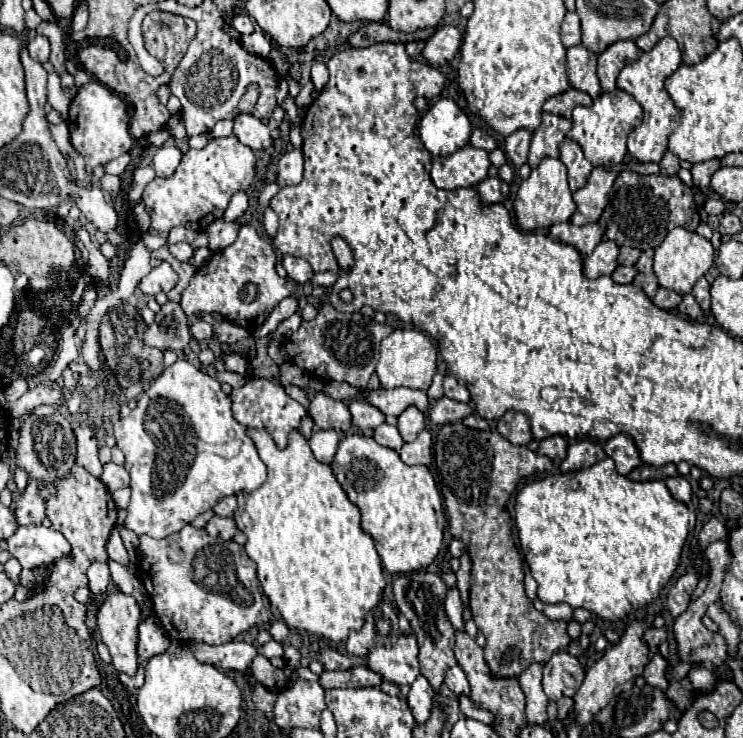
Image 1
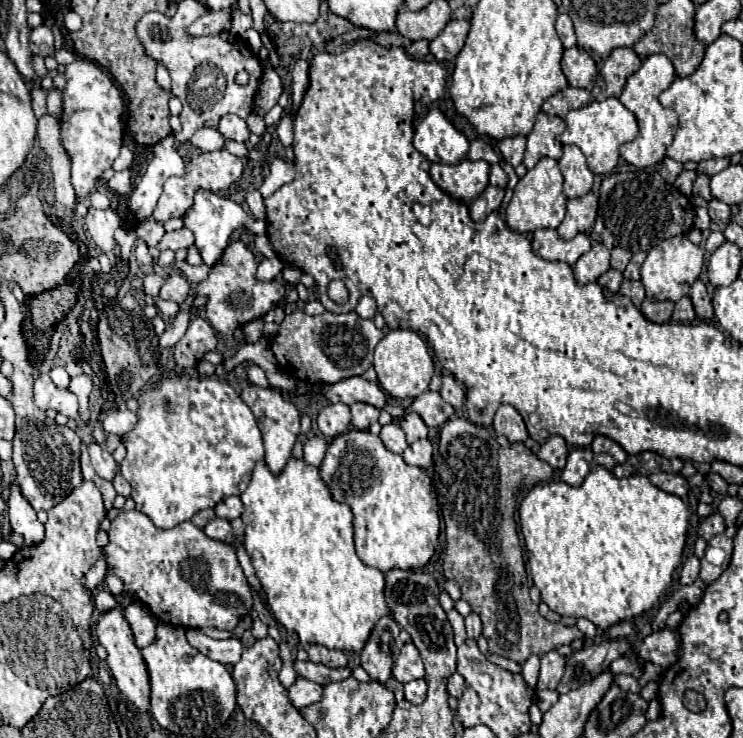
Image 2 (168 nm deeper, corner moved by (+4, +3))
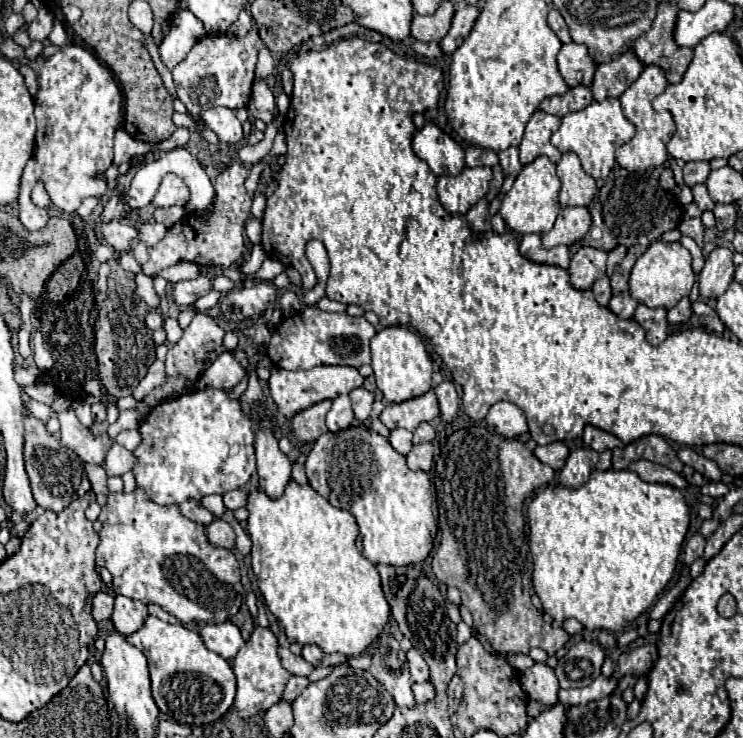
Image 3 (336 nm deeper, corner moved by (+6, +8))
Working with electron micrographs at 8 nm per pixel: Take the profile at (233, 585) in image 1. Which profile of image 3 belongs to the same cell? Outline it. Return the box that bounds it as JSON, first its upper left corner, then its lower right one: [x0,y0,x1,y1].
[96,488,244,626]

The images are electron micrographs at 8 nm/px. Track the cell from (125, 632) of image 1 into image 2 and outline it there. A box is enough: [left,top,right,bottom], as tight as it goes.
[98,607,150,713]

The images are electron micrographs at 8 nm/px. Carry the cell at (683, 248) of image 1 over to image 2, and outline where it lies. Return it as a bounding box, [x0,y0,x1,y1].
[640,235,704,303]

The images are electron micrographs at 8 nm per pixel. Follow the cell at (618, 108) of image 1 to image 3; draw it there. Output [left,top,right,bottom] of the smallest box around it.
[554,98,636,178]

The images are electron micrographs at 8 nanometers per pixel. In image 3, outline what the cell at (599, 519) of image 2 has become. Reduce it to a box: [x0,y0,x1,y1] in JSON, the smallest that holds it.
[526,470,690,632]

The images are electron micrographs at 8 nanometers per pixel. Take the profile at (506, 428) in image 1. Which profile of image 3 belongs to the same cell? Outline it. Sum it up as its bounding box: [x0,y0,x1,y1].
[486,402,528,438]

